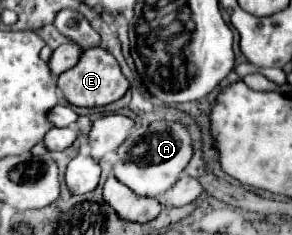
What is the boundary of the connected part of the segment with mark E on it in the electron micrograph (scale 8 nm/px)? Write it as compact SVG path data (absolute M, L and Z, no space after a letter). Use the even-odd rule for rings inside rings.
M97 45L97 47L85 49L79 63L71 71L65 71L65 73L59 75L59 89L63 91L63 95L67 97L67 101L71 105L77 105L77 107L103 107L103 105L109 105L113 101L119 101L127 93L129 81L121 73L119 63L115 61L115 57L107 49Z

